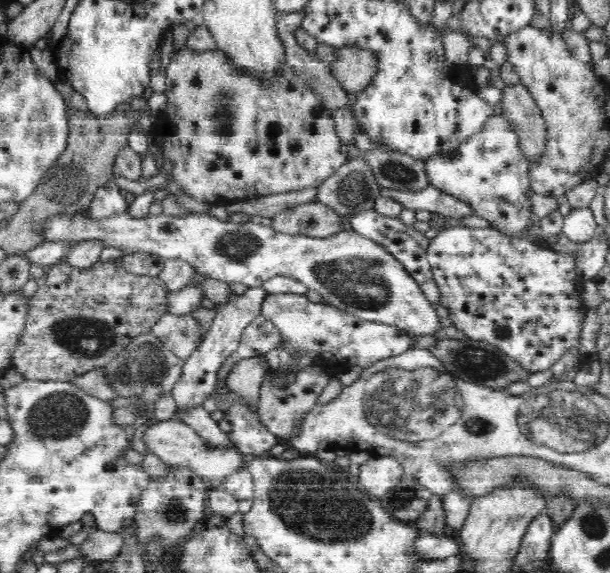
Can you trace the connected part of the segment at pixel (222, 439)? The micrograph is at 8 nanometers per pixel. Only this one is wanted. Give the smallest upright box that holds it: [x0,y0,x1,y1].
[174,406,234,447]

